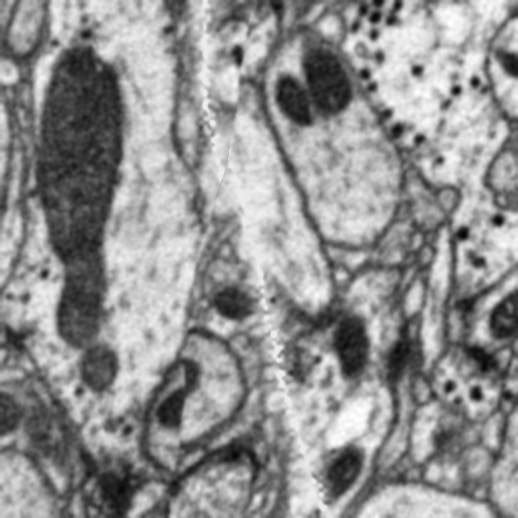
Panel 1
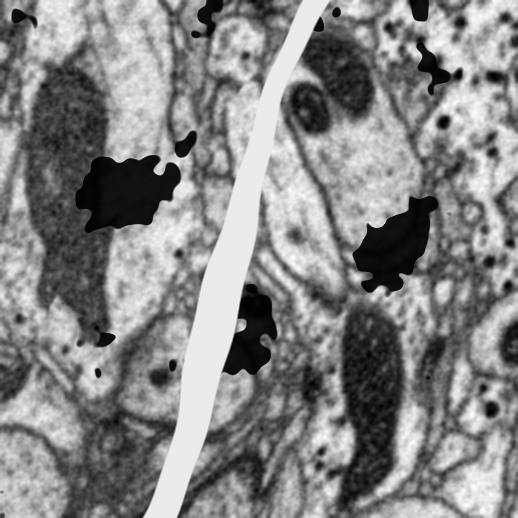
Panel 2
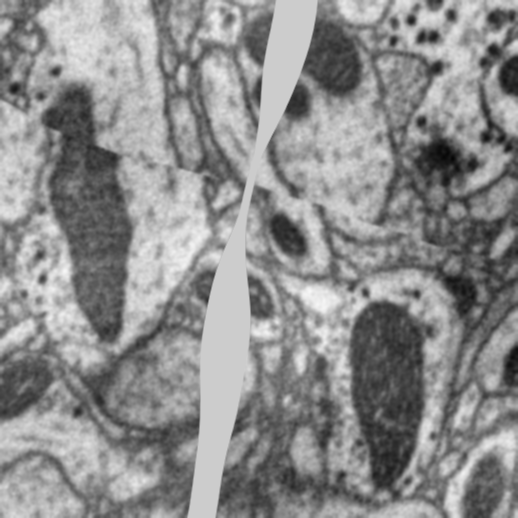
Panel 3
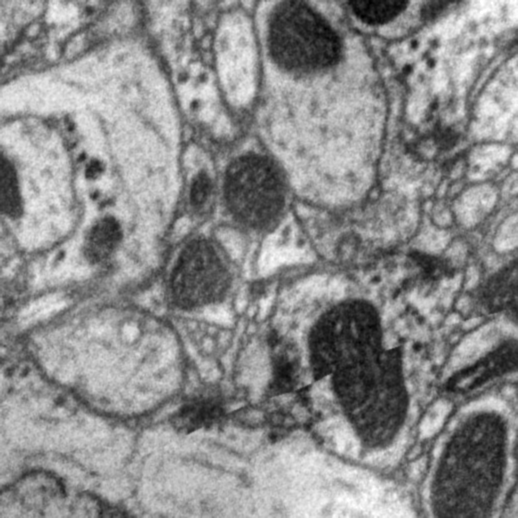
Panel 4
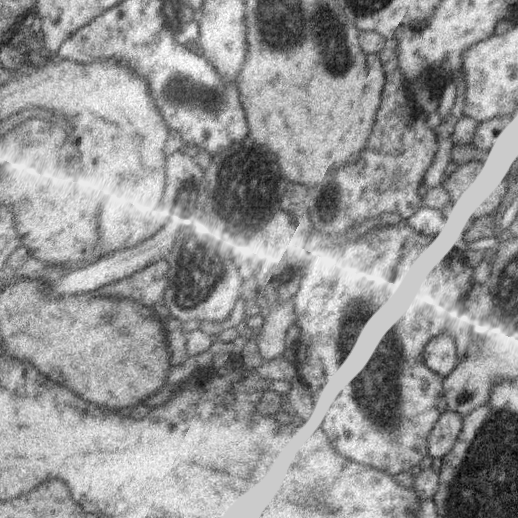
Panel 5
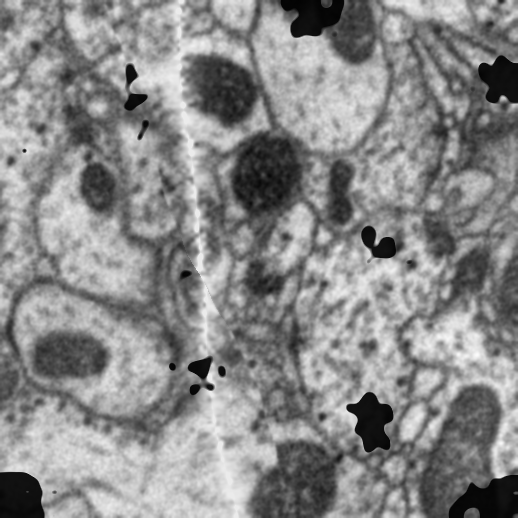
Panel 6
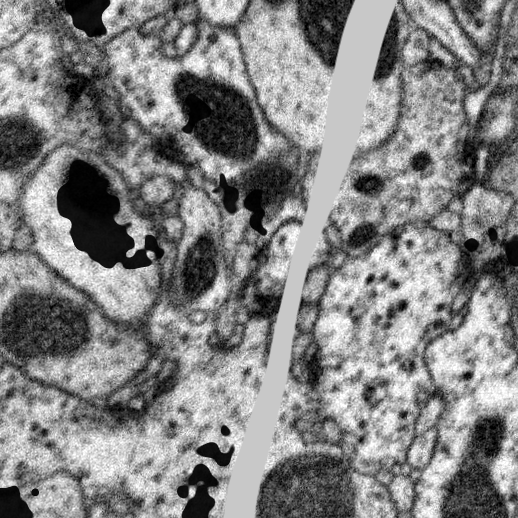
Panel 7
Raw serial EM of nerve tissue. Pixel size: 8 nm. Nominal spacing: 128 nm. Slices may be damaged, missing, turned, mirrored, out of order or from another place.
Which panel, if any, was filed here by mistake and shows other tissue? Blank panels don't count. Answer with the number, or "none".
none

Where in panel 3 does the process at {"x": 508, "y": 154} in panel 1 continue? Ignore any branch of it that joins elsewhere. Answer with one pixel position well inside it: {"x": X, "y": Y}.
{"x": 490, "y": 207}

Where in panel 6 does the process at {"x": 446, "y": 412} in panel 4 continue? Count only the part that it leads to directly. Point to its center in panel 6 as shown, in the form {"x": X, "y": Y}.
{"x": 418, "y": 415}

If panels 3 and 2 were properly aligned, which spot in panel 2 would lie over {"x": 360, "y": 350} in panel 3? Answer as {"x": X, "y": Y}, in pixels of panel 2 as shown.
{"x": 347, "y": 340}

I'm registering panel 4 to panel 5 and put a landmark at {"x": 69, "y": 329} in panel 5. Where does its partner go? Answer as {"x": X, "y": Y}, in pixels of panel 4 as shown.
{"x": 79, "y": 338}

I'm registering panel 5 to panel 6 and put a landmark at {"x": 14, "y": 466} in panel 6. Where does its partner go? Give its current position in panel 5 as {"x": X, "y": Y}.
{"x": 3, "y": 454}

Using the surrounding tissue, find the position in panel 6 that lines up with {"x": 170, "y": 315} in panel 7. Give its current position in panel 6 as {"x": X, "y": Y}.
{"x": 182, "y": 333}

